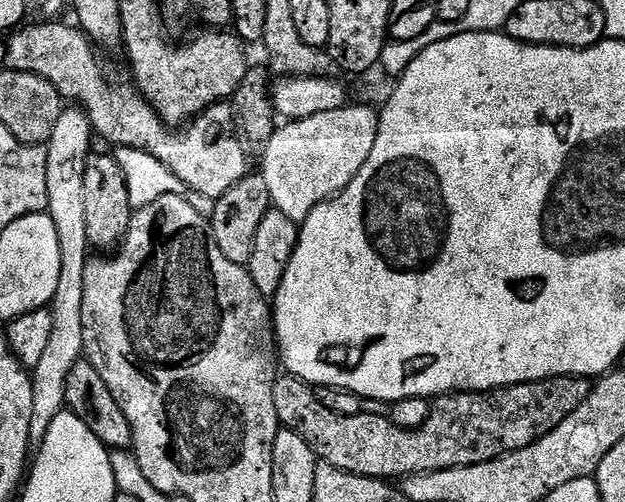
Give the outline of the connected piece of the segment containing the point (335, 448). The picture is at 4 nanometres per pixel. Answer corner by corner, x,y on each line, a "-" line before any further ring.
282,376
279,377
278,381
274,383
274,391
272,392
272,400
276,400
276,416
278,417
279,423
285,429
291,430
292,432
296,432
296,436
300,436
304,441
308,444
308,448
312,448
312,452
318,455
319,459
323,462
327,462
328,464
332,464
336,468
340,468
344,472
352,472
353,474
362,474
365,478
380,478
383,480
401,480
412,474
423,474
424,472
436,472
437,470
443,470
444,468
460,468
461,466
471,466
472,464
484,464
488,460
492,460
493,458
499,458
500,456
504,456
505,454
510,454
514,450
519,450
520,448
528,448
528,444
532,444
536,440
540,440
545,436
548,432
552,432
552,428
556,428
563,420
565,420
568,416
572,416
572,412
576,412
576,408
580,408
580,404
584,404
584,400
590,394
591,383
587,381
585,378
572,378
569,376
563,376
561,378
545,378
544,380
540,380
539,382
525,382
524,384
516,384
515,386
501,386
499,390
476,390
473,392
459,392
457,394
444,394
441,395
433,401
430,402
430,414
427,416
427,419
424,420
422,426
420,427
412,427
412,429
408,429
406,427
398,427
390,421
389,418
381,418
380,416
374,415
366,415
366,414
357,414
356,416
340,416
339,414
333,414
332,412
328,412
328,408
324,408
324,404
320,404
320,400
316,400
316,396
314,395
315,387
311,386
309,382
304,382
300,378
295,378
293,376

